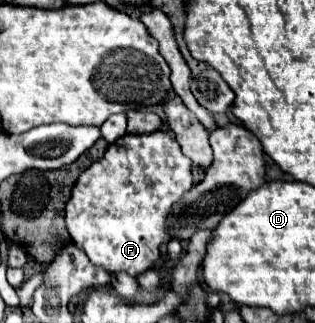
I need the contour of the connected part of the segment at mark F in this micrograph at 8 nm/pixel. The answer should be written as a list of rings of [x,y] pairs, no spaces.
[[[165,131],[149,135],[123,135],[109,145],[103,159],[91,163],[77,179],[71,199],[65,207],[65,223],[71,241],[85,251],[89,261],[103,267],[107,273],[129,273],[131,277],[143,275],[159,259],[159,247],[171,239],[167,217],[173,207],[191,187],[191,159],[181,153],[177,139]]]

